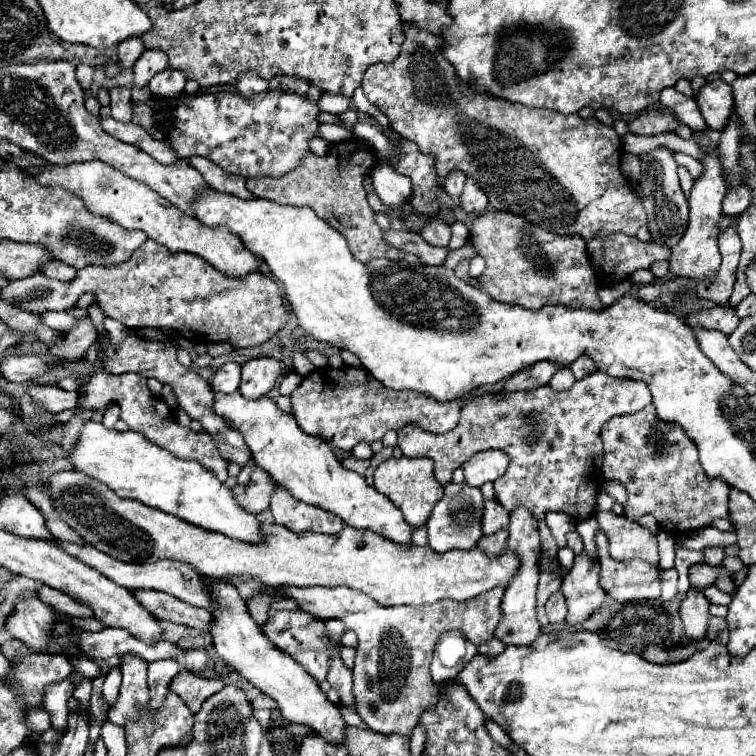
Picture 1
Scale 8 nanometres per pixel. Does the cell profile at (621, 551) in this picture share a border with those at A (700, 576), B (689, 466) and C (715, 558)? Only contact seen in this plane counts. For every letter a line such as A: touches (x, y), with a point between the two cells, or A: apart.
A: apart
B: touches (630, 519)
C: apart

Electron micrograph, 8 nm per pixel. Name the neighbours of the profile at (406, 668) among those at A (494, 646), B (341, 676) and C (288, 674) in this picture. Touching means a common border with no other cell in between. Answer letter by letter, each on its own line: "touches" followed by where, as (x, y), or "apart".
A: touches (485, 641)
B: touches (352, 688)
C: touches (236, 588)

